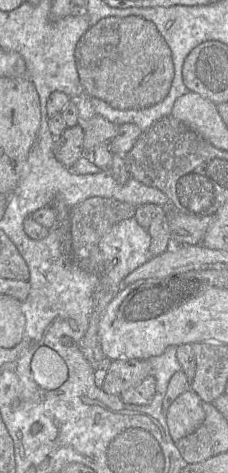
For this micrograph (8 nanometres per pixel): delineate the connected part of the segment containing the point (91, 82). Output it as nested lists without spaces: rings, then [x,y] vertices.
[[[108,16],[90,26],[75,47],[75,63],[86,94],[118,110],[143,109],[163,101],[174,78],[172,53],[156,25],[141,16]]]

